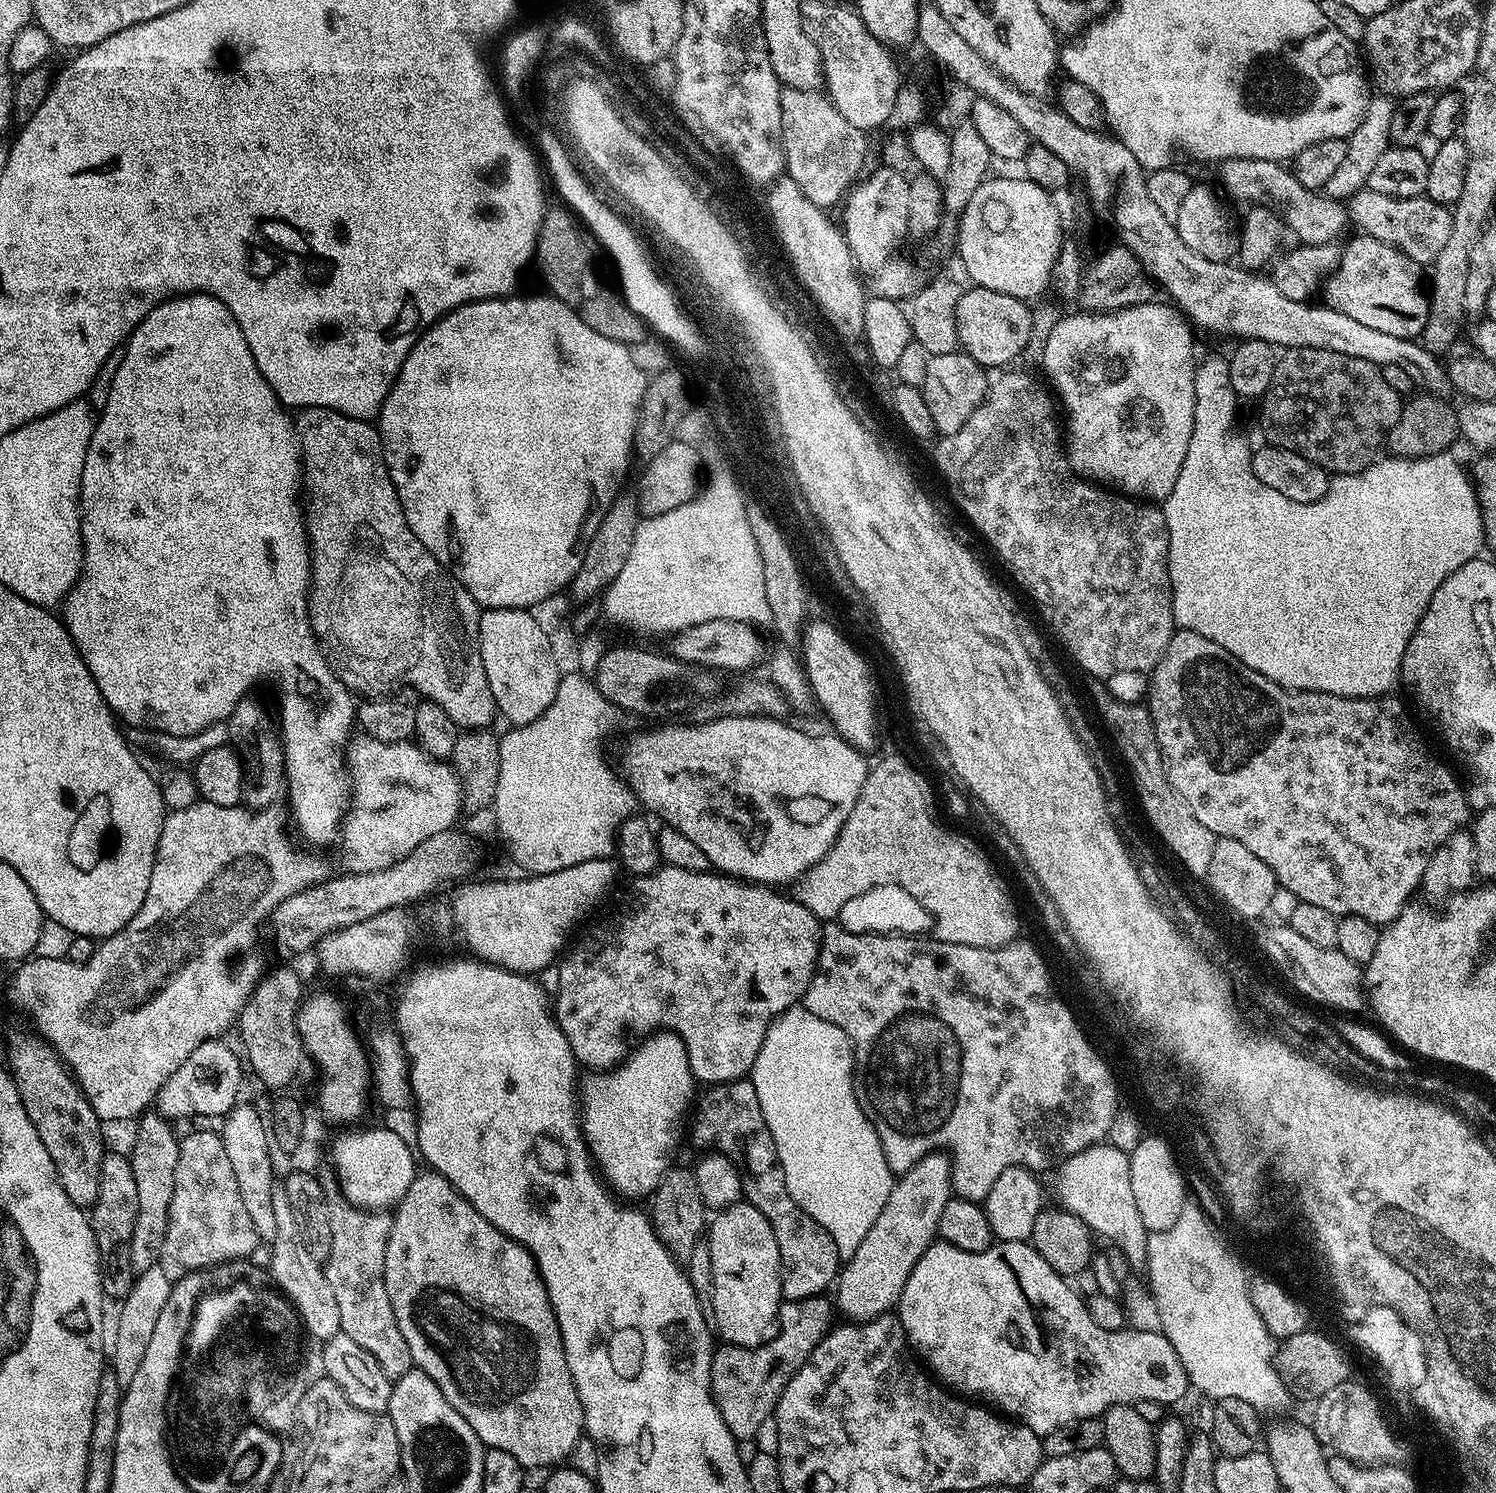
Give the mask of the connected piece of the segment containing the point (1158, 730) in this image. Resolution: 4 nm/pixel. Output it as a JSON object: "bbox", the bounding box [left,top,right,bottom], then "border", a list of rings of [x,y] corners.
{"bbox":[1146,628,1469,926],"border":[[[1185,628],[1173,631],[1170,642],[1150,673],[1146,707],[1153,722],[1154,734],[1164,761],[1165,774],[1169,783],[1207,830],[1219,838],[1234,838],[1246,846],[1274,870],[1274,878],[1281,889],[1284,888],[1301,904],[1322,906],[1337,918],[1357,916],[1377,926],[1391,925],[1398,918],[1404,904],[1413,899],[1412,891],[1421,887],[1426,866],[1433,863],[1436,848],[1440,848],[1464,823],[1469,823],[1468,793],[1465,785],[1456,781],[1456,776],[1428,749],[1426,741],[1420,737],[1414,721],[1408,717],[1402,701],[1396,694],[1386,696],[1335,696],[1325,692],[1311,692],[1297,688],[1284,688],[1270,682],[1258,670],[1250,670],[1238,658],[1234,658],[1218,642],[1202,638],[1194,630]]]}

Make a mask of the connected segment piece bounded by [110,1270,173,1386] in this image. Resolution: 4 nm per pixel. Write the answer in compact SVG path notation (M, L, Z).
M144 1270L135 1277L132 1289L119 1305L120 1313L116 1316L116 1337L110 1340L110 1371L118 1378L122 1386L127 1386L138 1374L138 1366L142 1366L142 1357L150 1346L150 1337L154 1334L154 1326L158 1323L158 1314L162 1314L162 1306L172 1293L173 1281L168 1280L169 1273L164 1270Z

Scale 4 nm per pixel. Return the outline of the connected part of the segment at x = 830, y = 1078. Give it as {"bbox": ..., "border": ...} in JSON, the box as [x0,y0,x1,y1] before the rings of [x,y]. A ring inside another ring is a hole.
{"bbox":[750,1006,894,1262],"border":[[[793,1006],[787,1008],[782,1015],[769,1023],[762,1046],[758,1050],[758,1058],[750,1073],[752,1085],[758,1094],[758,1106],[762,1106],[762,1118],[766,1118],[766,1126],[774,1138],[774,1146],[778,1150],[778,1158],[782,1162],[782,1170],[786,1174],[786,1190],[790,1190],[790,1198],[794,1198],[794,1202],[798,1202],[801,1210],[810,1214],[810,1218],[814,1218],[814,1222],[818,1222],[818,1226],[822,1226],[826,1230],[826,1234],[830,1234],[830,1238],[834,1238],[834,1246],[838,1246],[838,1254],[841,1261],[844,1262],[851,1261],[854,1250],[858,1250],[862,1238],[866,1238],[870,1226],[874,1226],[874,1218],[878,1218],[878,1214],[882,1214],[882,1206],[886,1206],[886,1198],[890,1198],[890,1190],[894,1183],[894,1173],[886,1162],[886,1154],[882,1154],[882,1142],[878,1142],[878,1134],[874,1134],[874,1126],[870,1126],[866,1114],[862,1114],[862,1106],[858,1106],[856,1101],[856,1091],[852,1085],[853,1067],[854,1053],[847,1034],[838,1030],[838,1026],[834,1026],[834,1022],[826,1022],[824,1019],[818,1018],[818,1014],[810,1014],[810,1010],[806,1010],[802,1006]]]}

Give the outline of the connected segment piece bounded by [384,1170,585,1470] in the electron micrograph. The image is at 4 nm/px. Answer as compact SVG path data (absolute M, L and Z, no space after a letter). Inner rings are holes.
M431 1170L421 1171L412 1180L412 1185L406 1194L395 1205L396 1217L392 1220L392 1228L387 1229L388 1245L386 1246L386 1266L384 1267L384 1281L386 1294L390 1294L390 1306L394 1310L394 1318L398 1322L398 1330L402 1330L402 1338L406 1338L406 1346L410 1346L410 1354L415 1367L421 1368L428 1377L442 1390L446 1402L470 1422L470 1430L478 1434L480 1443L485 1449L497 1448L506 1450L506 1454L518 1458L518 1462L526 1470L532 1468L551 1469L560 1466L576 1448L580 1436L585 1435L584 1411L576 1393L576 1387L570 1374L570 1366L566 1366L564 1343L560 1337L560 1327L556 1321L554 1310L550 1306L550 1298L546 1294L546 1286L540 1277L536 1259L529 1254L516 1240L511 1240L502 1230L488 1222L461 1192L444 1176L439 1176Z

